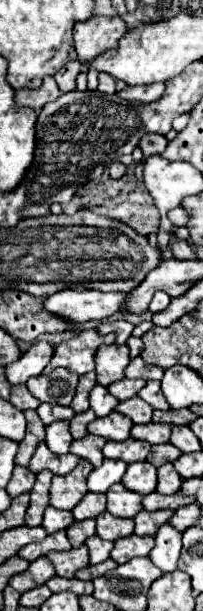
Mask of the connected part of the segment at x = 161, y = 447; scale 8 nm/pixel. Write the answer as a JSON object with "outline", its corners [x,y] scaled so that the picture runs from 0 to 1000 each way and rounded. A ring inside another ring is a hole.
{"outline":[[[773,727],[773,730],[744,730],[724,756],[744,756],[764,766],[783,766],[823,756],[862,756],[882,746],[892,746],[892,736],[872,736],[852,727]]]}

